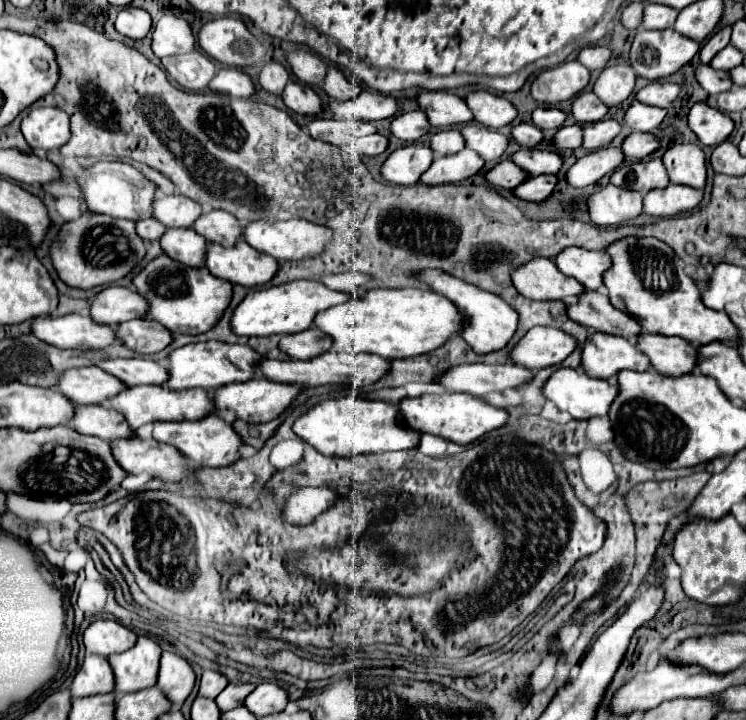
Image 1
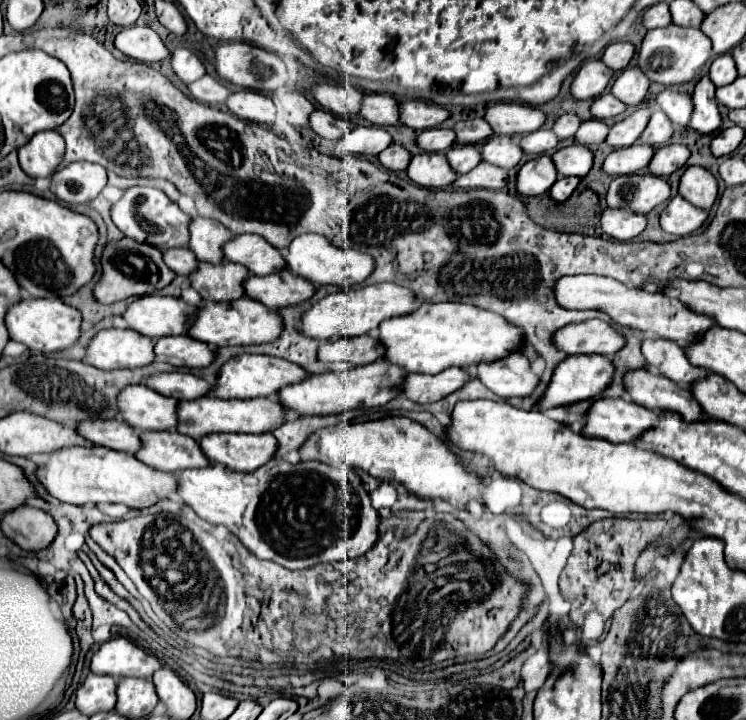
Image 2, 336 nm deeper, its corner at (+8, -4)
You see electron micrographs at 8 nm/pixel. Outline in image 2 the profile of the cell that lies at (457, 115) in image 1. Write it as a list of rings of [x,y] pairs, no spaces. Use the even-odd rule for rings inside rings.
[[[474,118],[474,120],[466,120],[466,122],[458,122],[454,126],[458,144],[480,144],[482,140],[490,138],[494,132],[490,128],[490,124],[484,118]]]

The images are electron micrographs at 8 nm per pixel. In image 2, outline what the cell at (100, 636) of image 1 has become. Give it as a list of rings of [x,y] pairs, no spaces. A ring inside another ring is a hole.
[[[118,636],[100,646],[100,650],[92,658],[90,668],[94,674],[108,674],[114,678],[132,676],[150,680],[152,674],[158,668],[162,668],[162,664],[156,656],[144,652],[128,638]]]

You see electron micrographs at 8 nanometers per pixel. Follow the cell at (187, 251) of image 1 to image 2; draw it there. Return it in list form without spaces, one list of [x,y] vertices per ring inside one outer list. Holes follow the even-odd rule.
[[[200,262],[198,270],[190,276],[192,288],[204,300],[230,302],[244,296],[244,278],[248,278],[248,268],[234,262],[224,262],[220,266]]]

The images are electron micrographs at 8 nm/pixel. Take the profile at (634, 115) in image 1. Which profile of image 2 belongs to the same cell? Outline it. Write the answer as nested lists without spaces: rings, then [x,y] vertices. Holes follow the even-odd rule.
[[[656,108],[652,114],[652,120],[648,122],[648,128],[642,132],[638,142],[658,148],[658,146],[664,146],[672,134],[674,134],[674,124],[668,120],[668,116],[660,108]]]

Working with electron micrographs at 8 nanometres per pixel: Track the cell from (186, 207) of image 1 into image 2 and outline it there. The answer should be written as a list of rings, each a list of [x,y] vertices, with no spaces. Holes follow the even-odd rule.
[[[196,216],[192,220],[188,248],[196,254],[196,258],[200,262],[220,264],[220,262],[224,262],[222,244],[232,238],[234,238],[234,234],[226,226],[222,226],[220,222]]]

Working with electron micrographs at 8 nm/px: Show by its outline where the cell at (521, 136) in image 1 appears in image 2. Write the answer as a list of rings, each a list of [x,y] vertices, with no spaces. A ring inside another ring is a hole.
[[[536,130],[536,132],[530,132],[522,138],[520,146],[524,150],[526,156],[542,156],[542,154],[548,154],[552,152],[556,146],[558,146],[558,138],[552,130]]]

